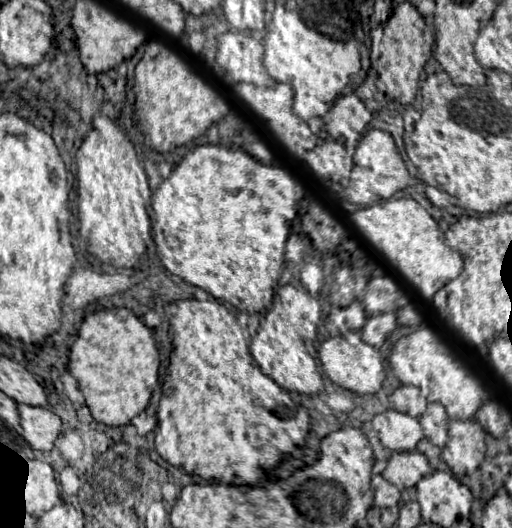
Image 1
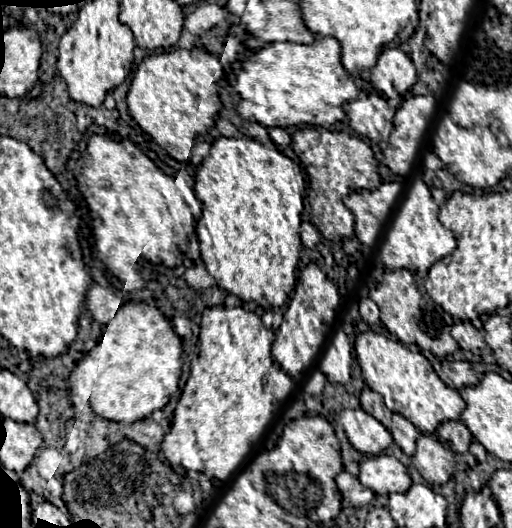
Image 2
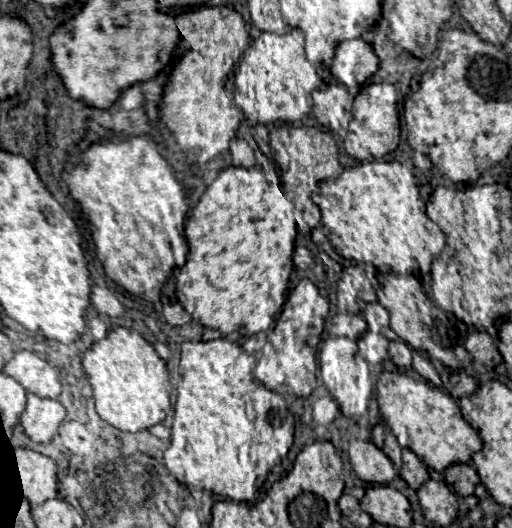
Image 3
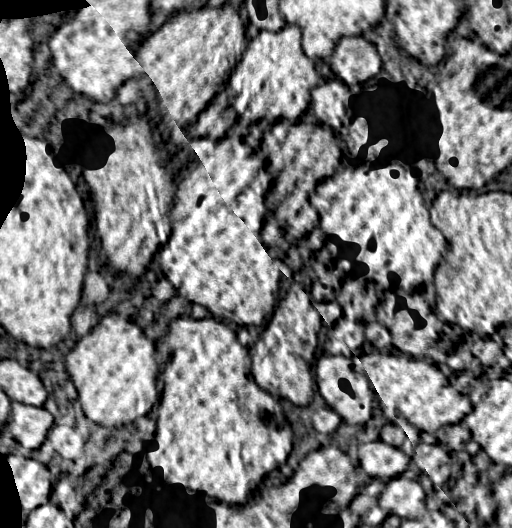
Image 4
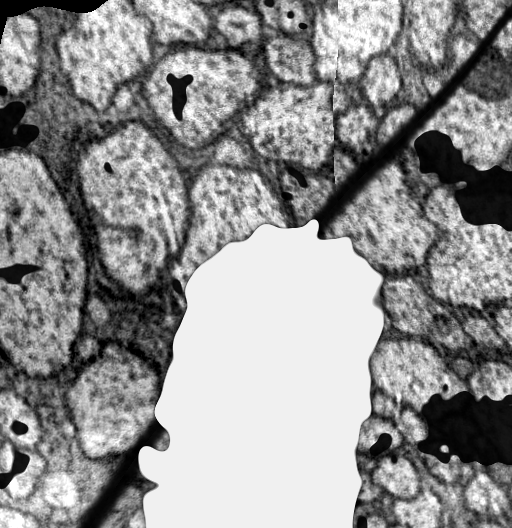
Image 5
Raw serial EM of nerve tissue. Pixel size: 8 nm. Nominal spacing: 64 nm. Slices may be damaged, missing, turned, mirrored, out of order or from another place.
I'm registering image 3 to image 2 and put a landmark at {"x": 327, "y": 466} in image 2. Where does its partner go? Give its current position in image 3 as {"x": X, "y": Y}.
{"x": 329, "y": 488}

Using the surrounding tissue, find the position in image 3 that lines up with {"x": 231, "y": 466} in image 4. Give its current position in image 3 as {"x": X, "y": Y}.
{"x": 241, "y": 465}

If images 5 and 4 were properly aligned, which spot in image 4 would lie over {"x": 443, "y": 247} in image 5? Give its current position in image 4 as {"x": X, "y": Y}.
{"x": 448, "y": 258}

